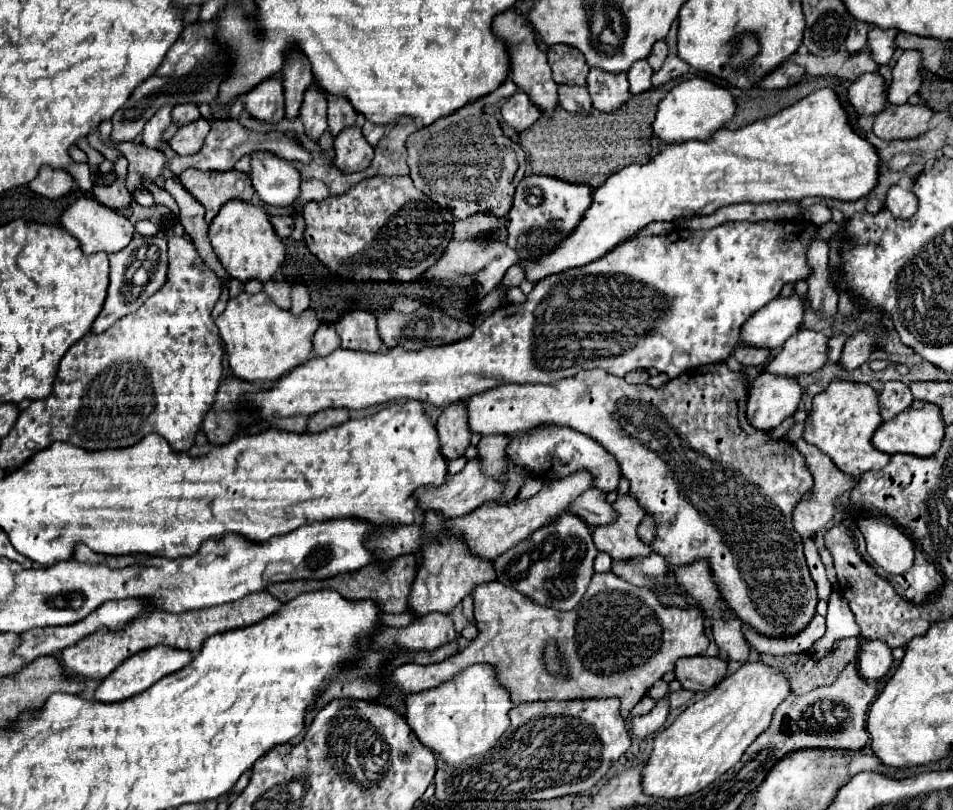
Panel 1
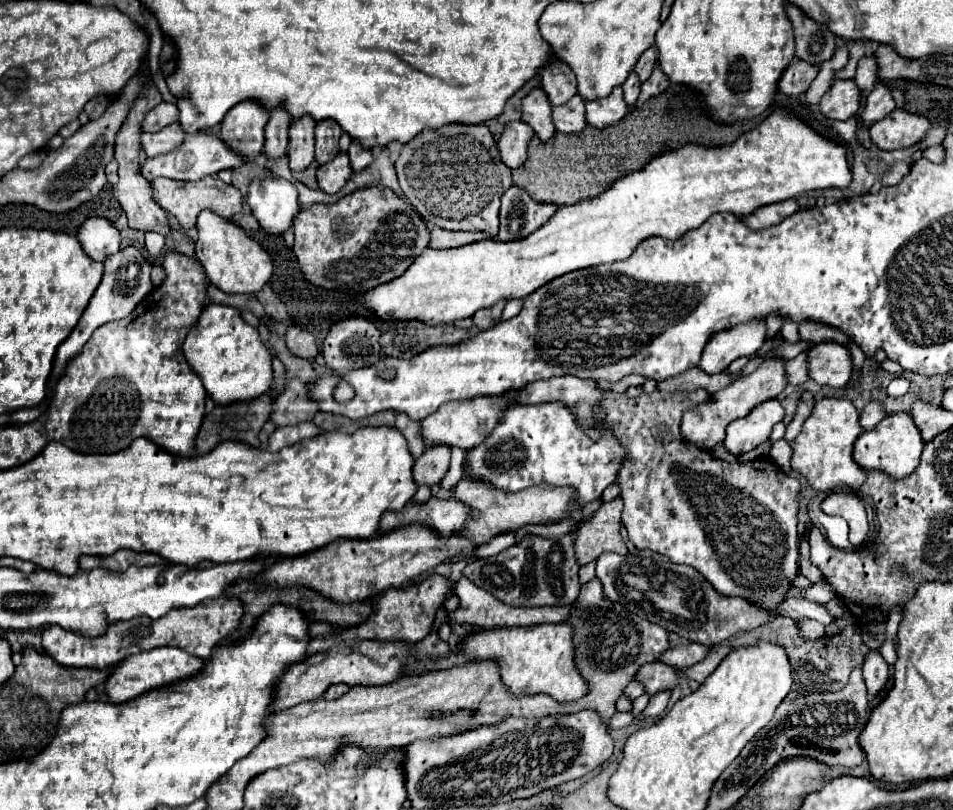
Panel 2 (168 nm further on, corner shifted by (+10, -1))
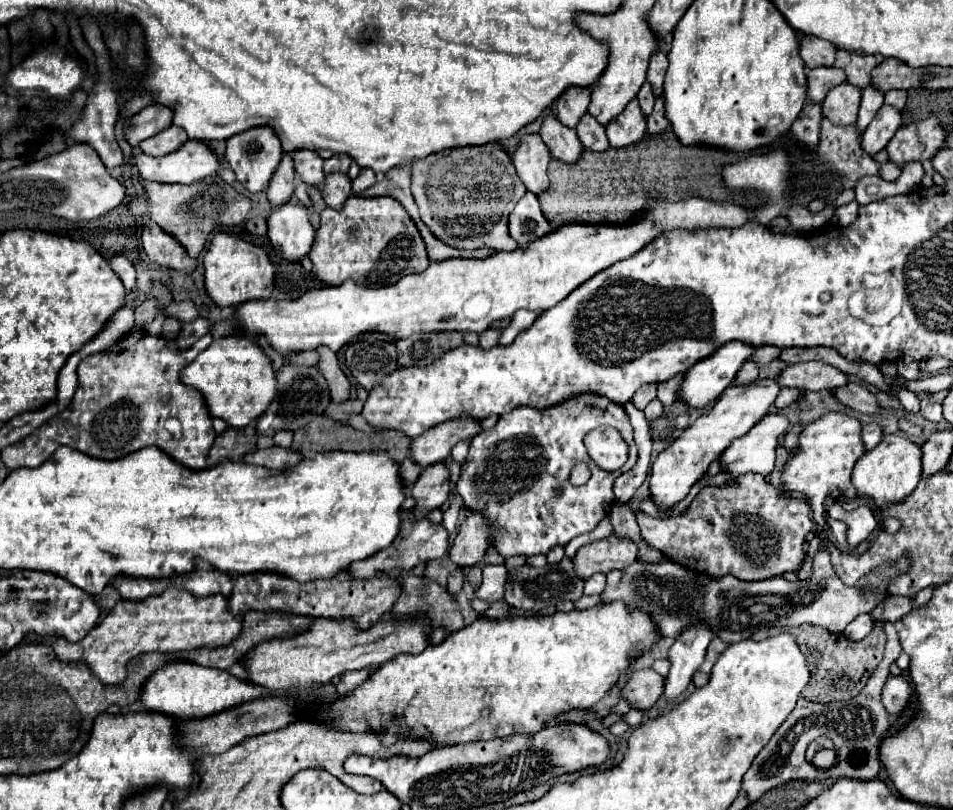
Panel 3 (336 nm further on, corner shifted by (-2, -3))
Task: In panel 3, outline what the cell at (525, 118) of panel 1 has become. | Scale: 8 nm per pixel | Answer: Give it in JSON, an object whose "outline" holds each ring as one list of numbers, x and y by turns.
{"outline":[[526,135,520,141,512,161,514,161,520,181,524,183,528,191,540,195,548,189,550,179,548,179,546,169,548,169,550,153,538,135]]}

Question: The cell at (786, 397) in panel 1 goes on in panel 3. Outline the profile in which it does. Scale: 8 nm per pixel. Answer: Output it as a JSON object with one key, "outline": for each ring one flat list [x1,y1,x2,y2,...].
{"outline":[[772,413,762,417,762,421,758,421,758,425,754,425,744,437,738,437,732,441,732,445,720,455,720,465,724,467,724,471,728,471,726,475,726,485,730,485,732,481,736,483,738,477,746,475,746,473,762,473,764,477,768,477,774,469,774,461,776,461,776,445,778,445,778,437,786,431,788,427,788,419,780,413]]}

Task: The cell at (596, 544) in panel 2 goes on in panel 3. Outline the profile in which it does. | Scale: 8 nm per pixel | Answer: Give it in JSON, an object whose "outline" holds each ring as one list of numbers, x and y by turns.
{"outline":[[610,535,608,539,590,543,578,549,574,563,574,573,580,579,588,579,594,573,610,573,614,569,626,569,626,565,636,561,636,545,630,539,616,539]]}

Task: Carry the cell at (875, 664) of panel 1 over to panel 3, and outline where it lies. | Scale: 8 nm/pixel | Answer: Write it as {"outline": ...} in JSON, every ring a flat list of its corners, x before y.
{"outline":[[890,677,882,691,882,703,890,715,900,717,910,701,910,695,912,695,912,689,904,677]]}

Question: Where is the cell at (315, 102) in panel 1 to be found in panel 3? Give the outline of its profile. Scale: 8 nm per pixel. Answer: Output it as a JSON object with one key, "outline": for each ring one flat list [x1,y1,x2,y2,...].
{"outline":[[298,151,292,153,294,159,294,169,298,173,298,177,306,183,306,185,314,185,314,187,322,187,324,181,324,171,322,171,322,159,318,157,318,153,314,151]]}

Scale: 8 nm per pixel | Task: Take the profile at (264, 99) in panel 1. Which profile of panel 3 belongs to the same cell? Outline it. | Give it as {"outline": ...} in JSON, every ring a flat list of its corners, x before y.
{"outline":[[258,127,258,129,250,129,246,133,234,135,226,143,226,161,228,161,230,169,236,173,236,179,250,193,260,193,268,187,268,183,282,159,282,153,284,151,282,151,282,145,280,145,276,133,266,127]]}

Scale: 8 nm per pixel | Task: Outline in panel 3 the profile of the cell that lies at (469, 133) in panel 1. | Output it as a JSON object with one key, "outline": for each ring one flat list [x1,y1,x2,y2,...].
{"outline":[[500,143,448,149,412,163,412,195,420,209,420,219,438,241,456,249,518,249,518,243,508,233,508,215,524,193,526,187]]}

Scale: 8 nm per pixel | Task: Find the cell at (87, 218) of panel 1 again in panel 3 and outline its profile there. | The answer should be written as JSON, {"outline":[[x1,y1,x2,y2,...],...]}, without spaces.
{"outline":[[124,255,112,257,110,265,112,265,114,273,120,277,120,281,124,283,126,291,128,291,128,293,136,293,138,287,136,287,136,271,134,271,134,265,132,265]]}

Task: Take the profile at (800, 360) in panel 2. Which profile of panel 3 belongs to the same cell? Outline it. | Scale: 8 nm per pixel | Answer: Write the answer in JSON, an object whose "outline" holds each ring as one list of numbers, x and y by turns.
{"outline":[[780,389,774,405,776,405,778,409,784,409,784,407,788,407,790,403,794,403,794,401,798,399,798,395,800,395,800,391,796,391,796,389]]}

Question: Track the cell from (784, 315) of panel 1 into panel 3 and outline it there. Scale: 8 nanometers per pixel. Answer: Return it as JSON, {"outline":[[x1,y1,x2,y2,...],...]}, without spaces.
{"outline":[[732,341,730,345,724,345,722,349,718,349,718,353,712,353,710,357,706,357,706,361,698,361,698,365,692,365,690,371,684,373,684,379,678,389,678,399,692,409,704,409,706,405,716,401,720,393,734,381,738,369,742,367,742,363,746,363,752,357,752,353,754,349,750,349,750,345]]}

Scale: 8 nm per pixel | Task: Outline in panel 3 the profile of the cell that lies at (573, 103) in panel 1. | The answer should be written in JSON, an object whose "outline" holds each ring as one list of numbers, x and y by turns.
{"outline":[[586,113,586,115,582,117,582,121,578,123,576,131,578,131,578,137,580,137,580,141,584,143,584,147,590,149,590,151,602,153,602,151,606,151,606,149,610,147,608,137,606,137,606,133,604,133,604,127,598,125,588,113]]}

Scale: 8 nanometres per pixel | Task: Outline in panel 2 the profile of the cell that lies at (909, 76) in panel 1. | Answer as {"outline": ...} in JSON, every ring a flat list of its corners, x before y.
{"outline":[[878,81,876,87,872,89,872,93,866,99,866,107,864,107,864,113,862,113,864,125,870,127,874,121,886,117,894,107,896,105,894,105,894,99,892,99,892,89,884,81]]}

